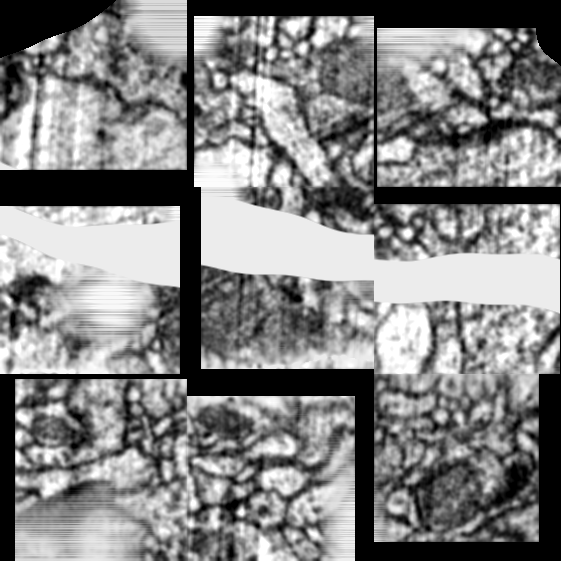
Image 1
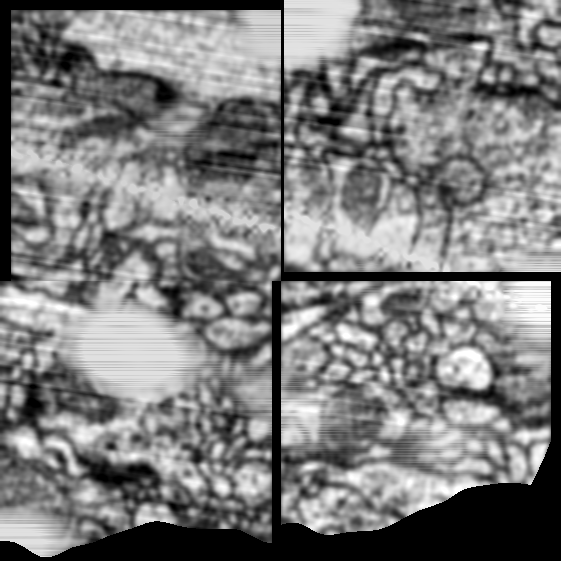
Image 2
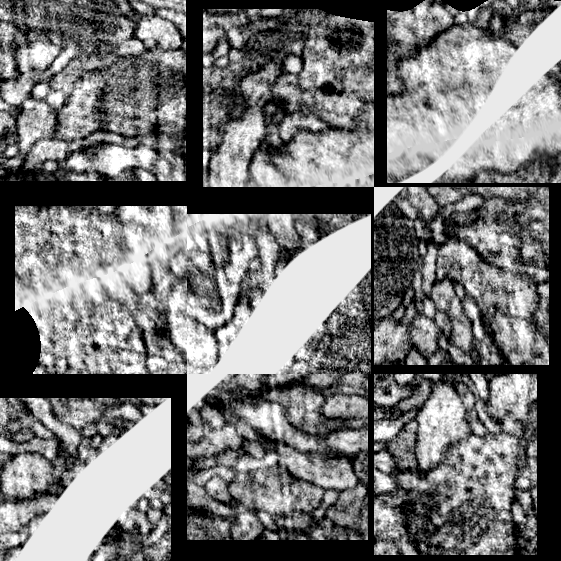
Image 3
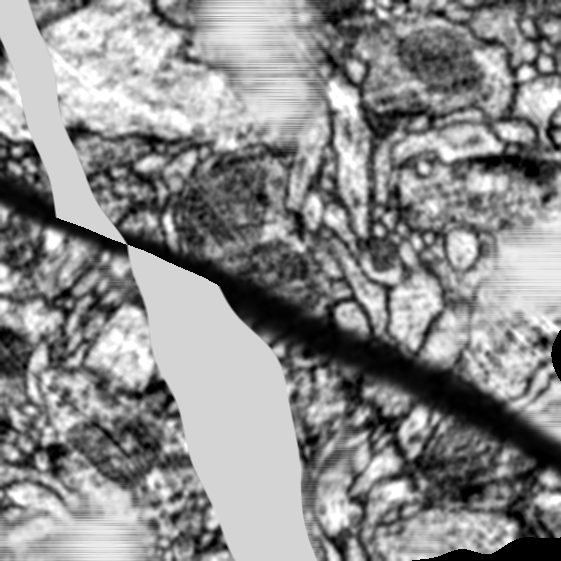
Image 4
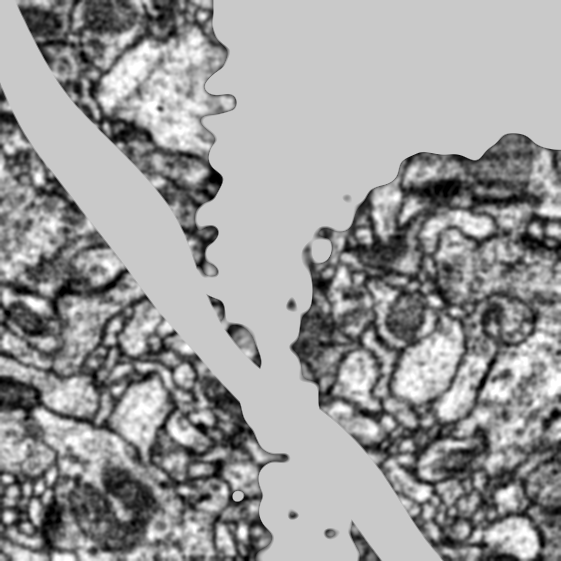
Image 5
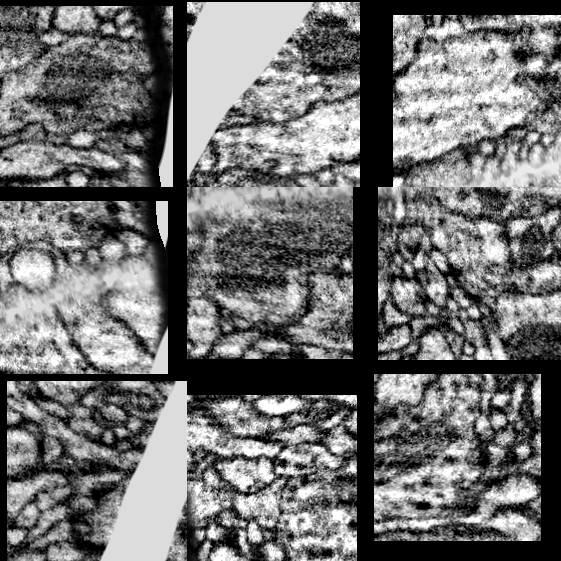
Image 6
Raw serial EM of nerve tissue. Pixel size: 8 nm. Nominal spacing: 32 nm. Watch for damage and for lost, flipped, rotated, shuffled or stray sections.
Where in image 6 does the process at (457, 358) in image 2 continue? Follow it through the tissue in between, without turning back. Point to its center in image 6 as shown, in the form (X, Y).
(11, 451)

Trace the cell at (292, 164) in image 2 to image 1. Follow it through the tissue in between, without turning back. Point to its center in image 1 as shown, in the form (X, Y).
(326, 297)

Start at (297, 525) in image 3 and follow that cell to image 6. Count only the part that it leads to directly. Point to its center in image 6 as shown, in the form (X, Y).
(228, 519)

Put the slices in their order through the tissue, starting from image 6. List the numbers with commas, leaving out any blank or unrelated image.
6, 4, 3, 1, 5, 2

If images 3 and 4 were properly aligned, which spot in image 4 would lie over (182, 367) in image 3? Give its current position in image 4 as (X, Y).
(437, 339)

